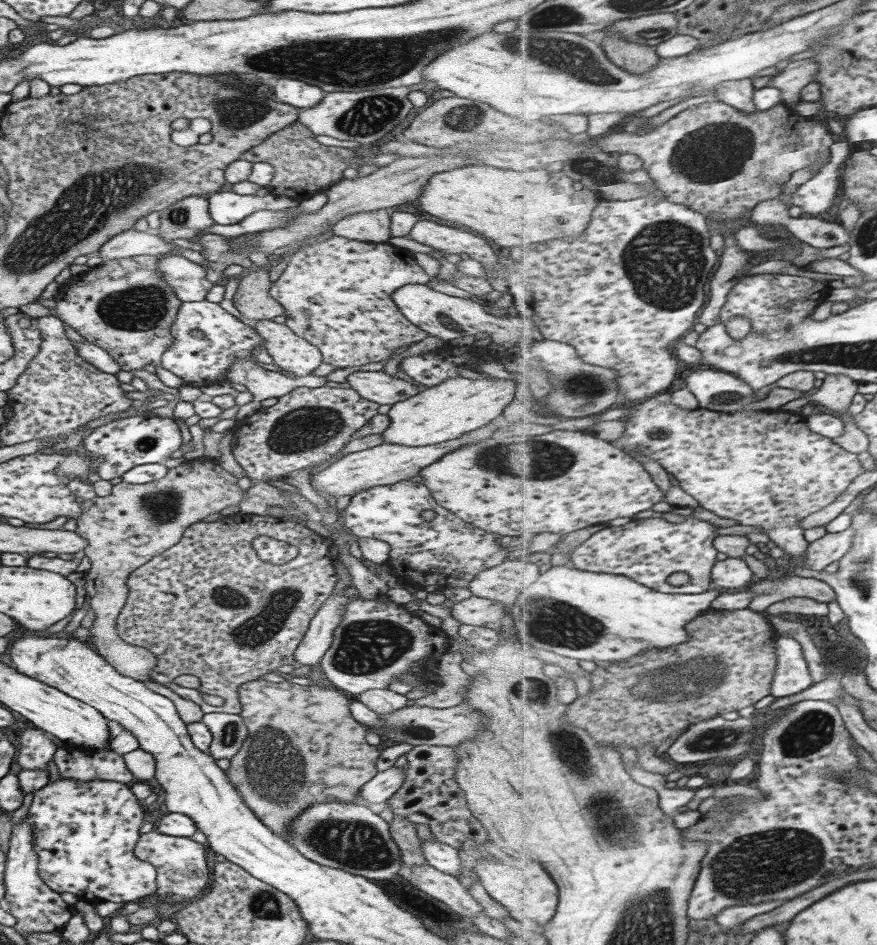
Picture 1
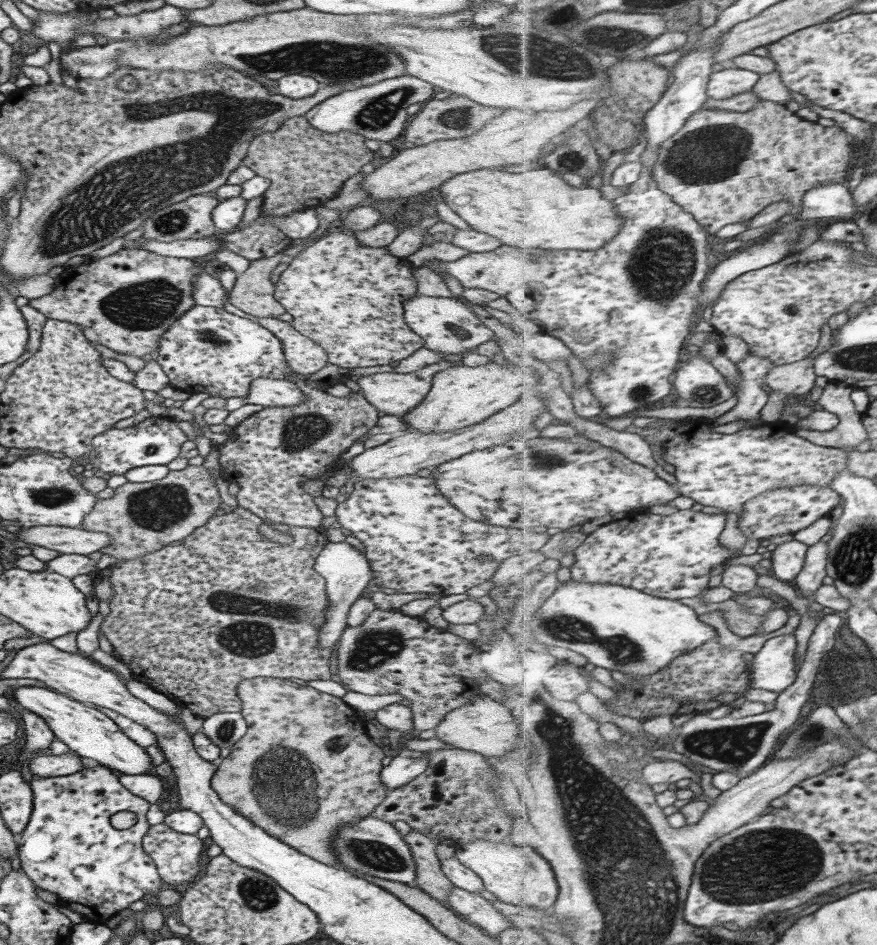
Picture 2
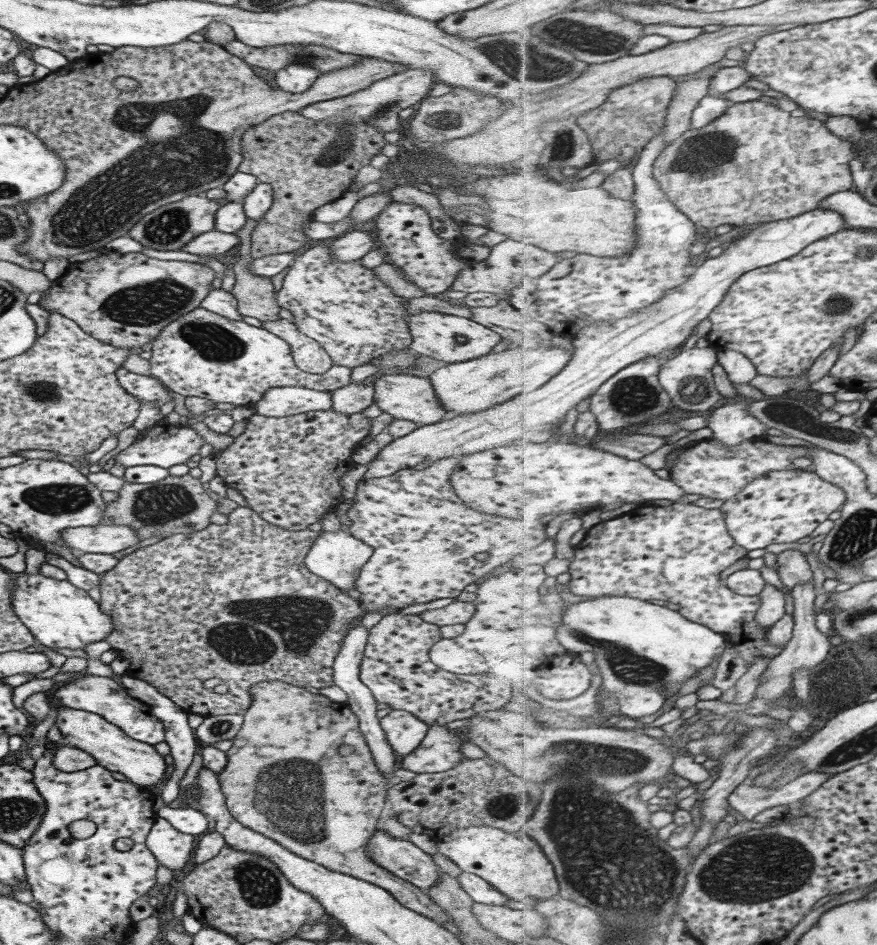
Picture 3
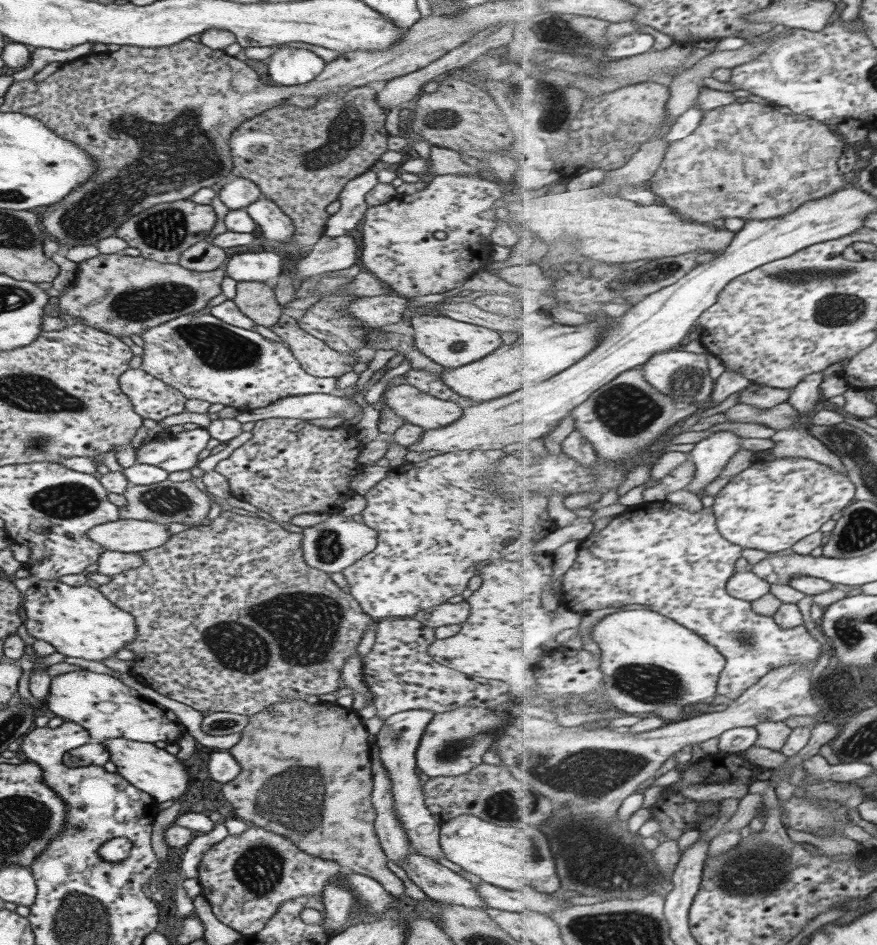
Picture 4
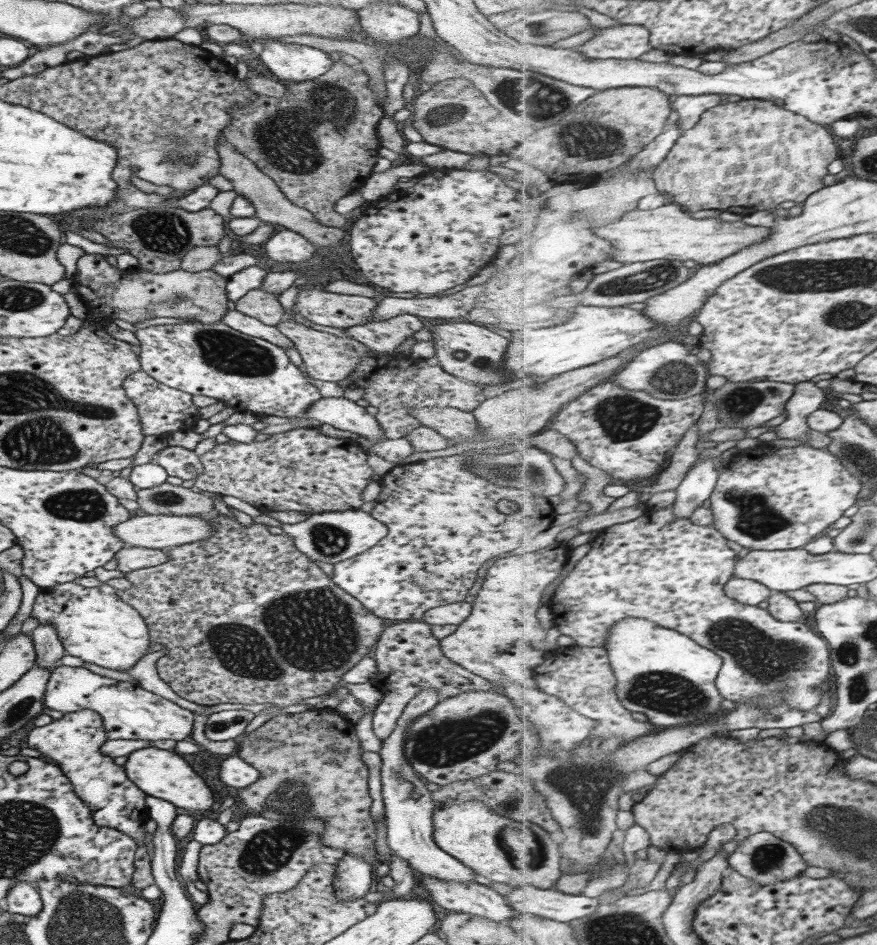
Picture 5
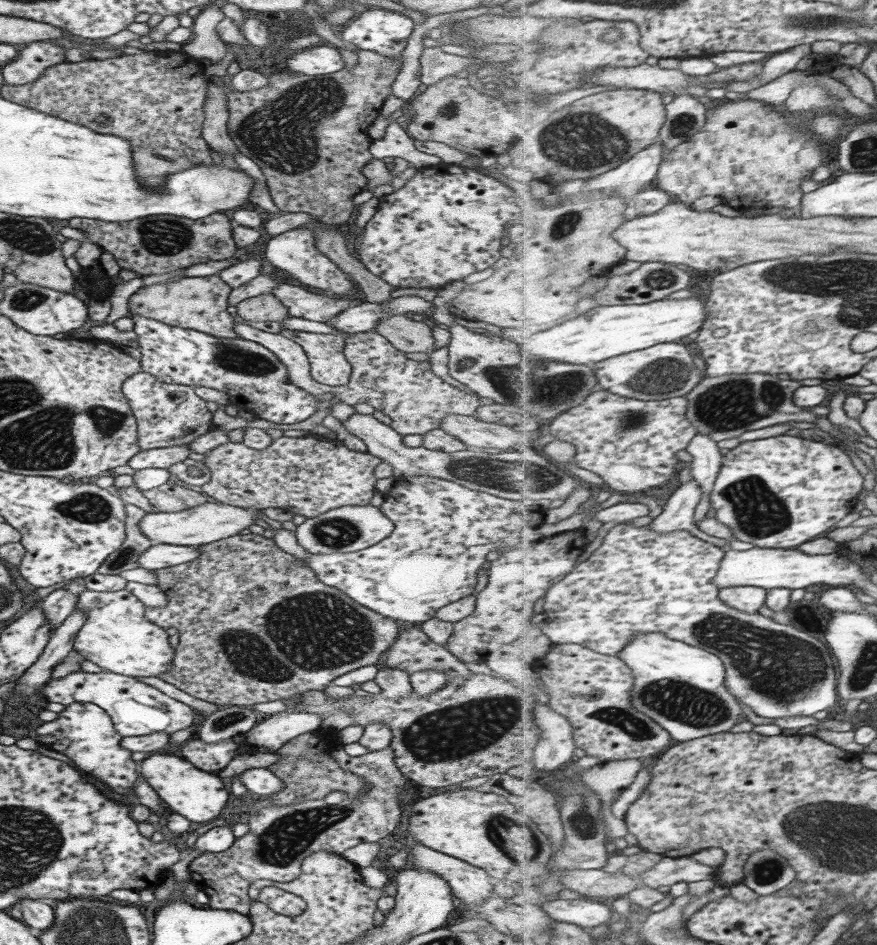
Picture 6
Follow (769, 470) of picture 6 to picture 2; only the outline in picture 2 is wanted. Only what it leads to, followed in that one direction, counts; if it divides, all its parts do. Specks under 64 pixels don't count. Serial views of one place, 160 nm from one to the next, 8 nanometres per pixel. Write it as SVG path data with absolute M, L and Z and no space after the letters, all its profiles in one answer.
M784 486L777 490L761 493L757 498L750 500L744 506L744 511L739 514L739 528L748 536L744 546L744 554L755 554L761 540L781 534L795 534L813 522L828 517L829 512L838 504L843 504L842 495L830 486Z

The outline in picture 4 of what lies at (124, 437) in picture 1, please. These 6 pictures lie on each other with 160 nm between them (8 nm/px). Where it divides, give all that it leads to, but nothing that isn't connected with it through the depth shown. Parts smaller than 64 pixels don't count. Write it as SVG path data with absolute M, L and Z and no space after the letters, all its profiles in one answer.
M204 428L185 430L176 435L161 434L134 452L134 462L177 472L197 466L197 454L205 448L209 433Z

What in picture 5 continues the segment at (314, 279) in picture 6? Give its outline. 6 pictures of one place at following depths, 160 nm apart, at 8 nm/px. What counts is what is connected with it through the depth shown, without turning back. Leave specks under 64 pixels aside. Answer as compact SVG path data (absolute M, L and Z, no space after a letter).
M278 228L264 242L266 256L274 262L305 262L313 254L314 246L300 234L289 229Z

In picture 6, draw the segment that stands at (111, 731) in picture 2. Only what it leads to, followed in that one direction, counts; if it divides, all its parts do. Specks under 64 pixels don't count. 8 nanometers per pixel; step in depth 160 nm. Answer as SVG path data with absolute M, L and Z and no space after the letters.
M151 752L139 762L138 775L157 794L164 803L168 812L184 816L192 824L192 827L209 823L223 810L224 804L231 795L224 790L223 780L213 773L205 773L194 768L177 754L168 752Z

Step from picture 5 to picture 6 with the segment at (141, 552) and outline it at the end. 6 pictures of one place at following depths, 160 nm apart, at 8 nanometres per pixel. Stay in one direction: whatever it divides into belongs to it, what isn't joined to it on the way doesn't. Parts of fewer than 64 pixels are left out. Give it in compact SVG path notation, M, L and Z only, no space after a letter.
M153 544L137 558L139 568L156 571L191 562L199 556L195 546L175 546L173 544Z

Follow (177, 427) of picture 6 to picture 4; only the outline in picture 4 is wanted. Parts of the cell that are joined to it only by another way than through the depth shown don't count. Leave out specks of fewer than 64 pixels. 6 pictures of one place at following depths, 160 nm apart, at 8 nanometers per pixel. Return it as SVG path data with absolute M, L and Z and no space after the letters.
M140 368L124 370L119 375L118 387L142 420L159 423L165 417L184 412L186 398Z

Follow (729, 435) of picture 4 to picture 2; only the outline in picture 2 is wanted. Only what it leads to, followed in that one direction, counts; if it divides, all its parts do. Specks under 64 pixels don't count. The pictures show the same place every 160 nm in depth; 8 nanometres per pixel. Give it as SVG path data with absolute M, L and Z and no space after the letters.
M749 353L737 366L740 371L740 382L735 386L736 405L711 422L718 426L743 420L746 423L742 430L765 426L767 423L763 421L762 410L770 397L770 393L765 390L766 378L775 367L775 363Z

